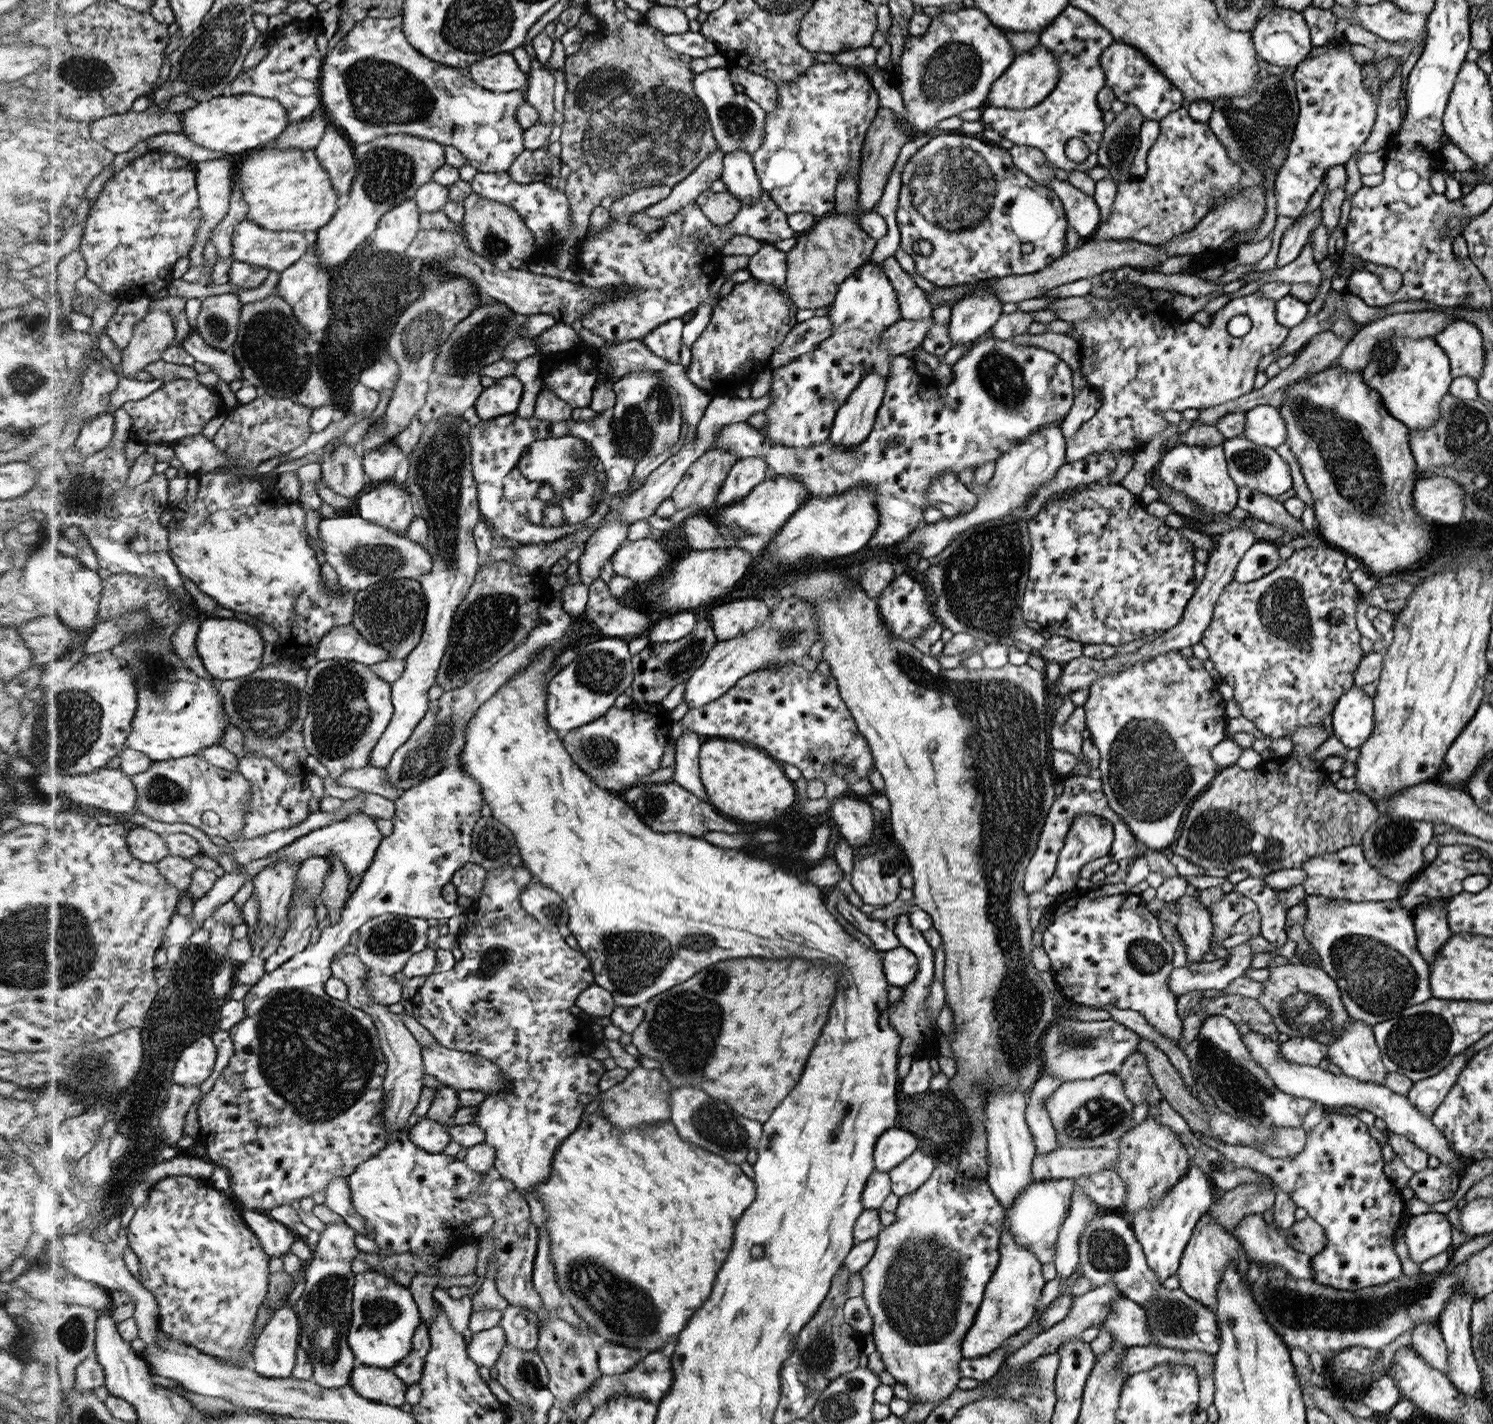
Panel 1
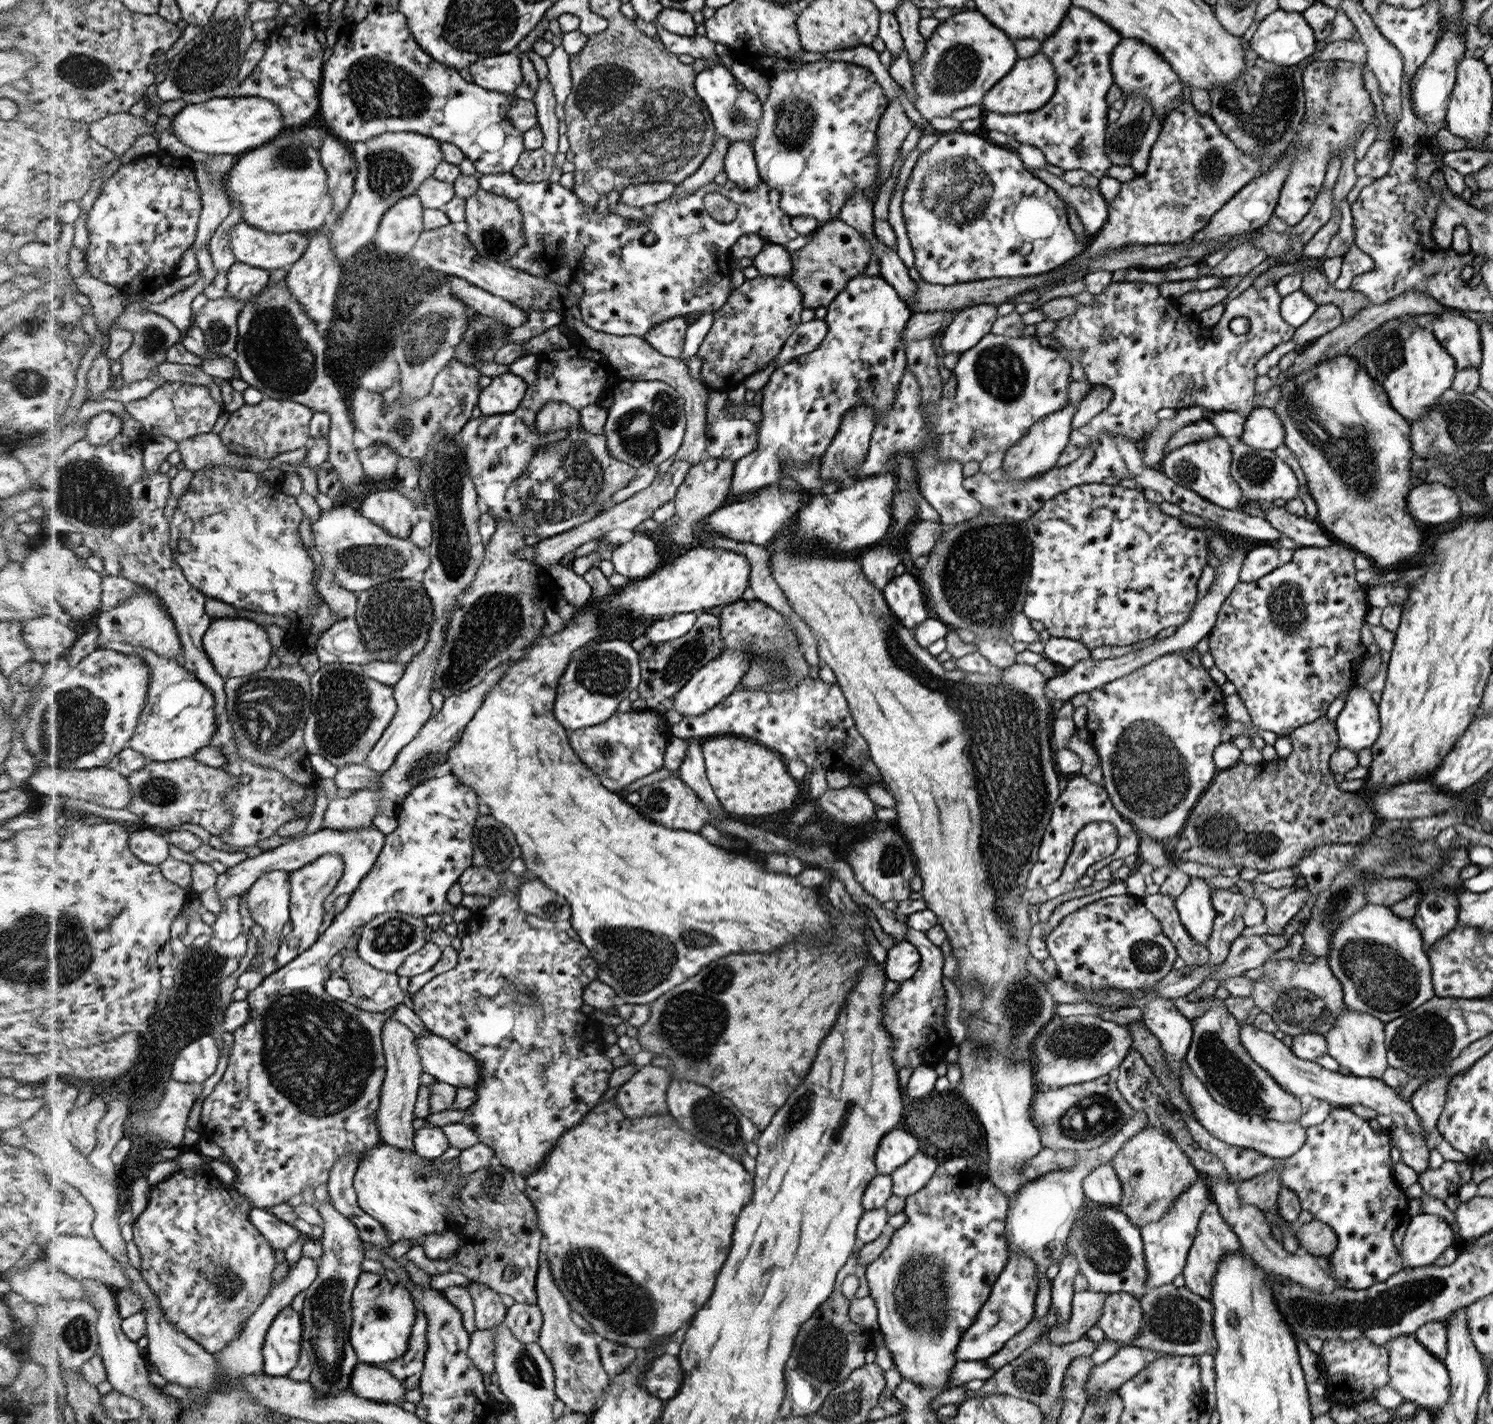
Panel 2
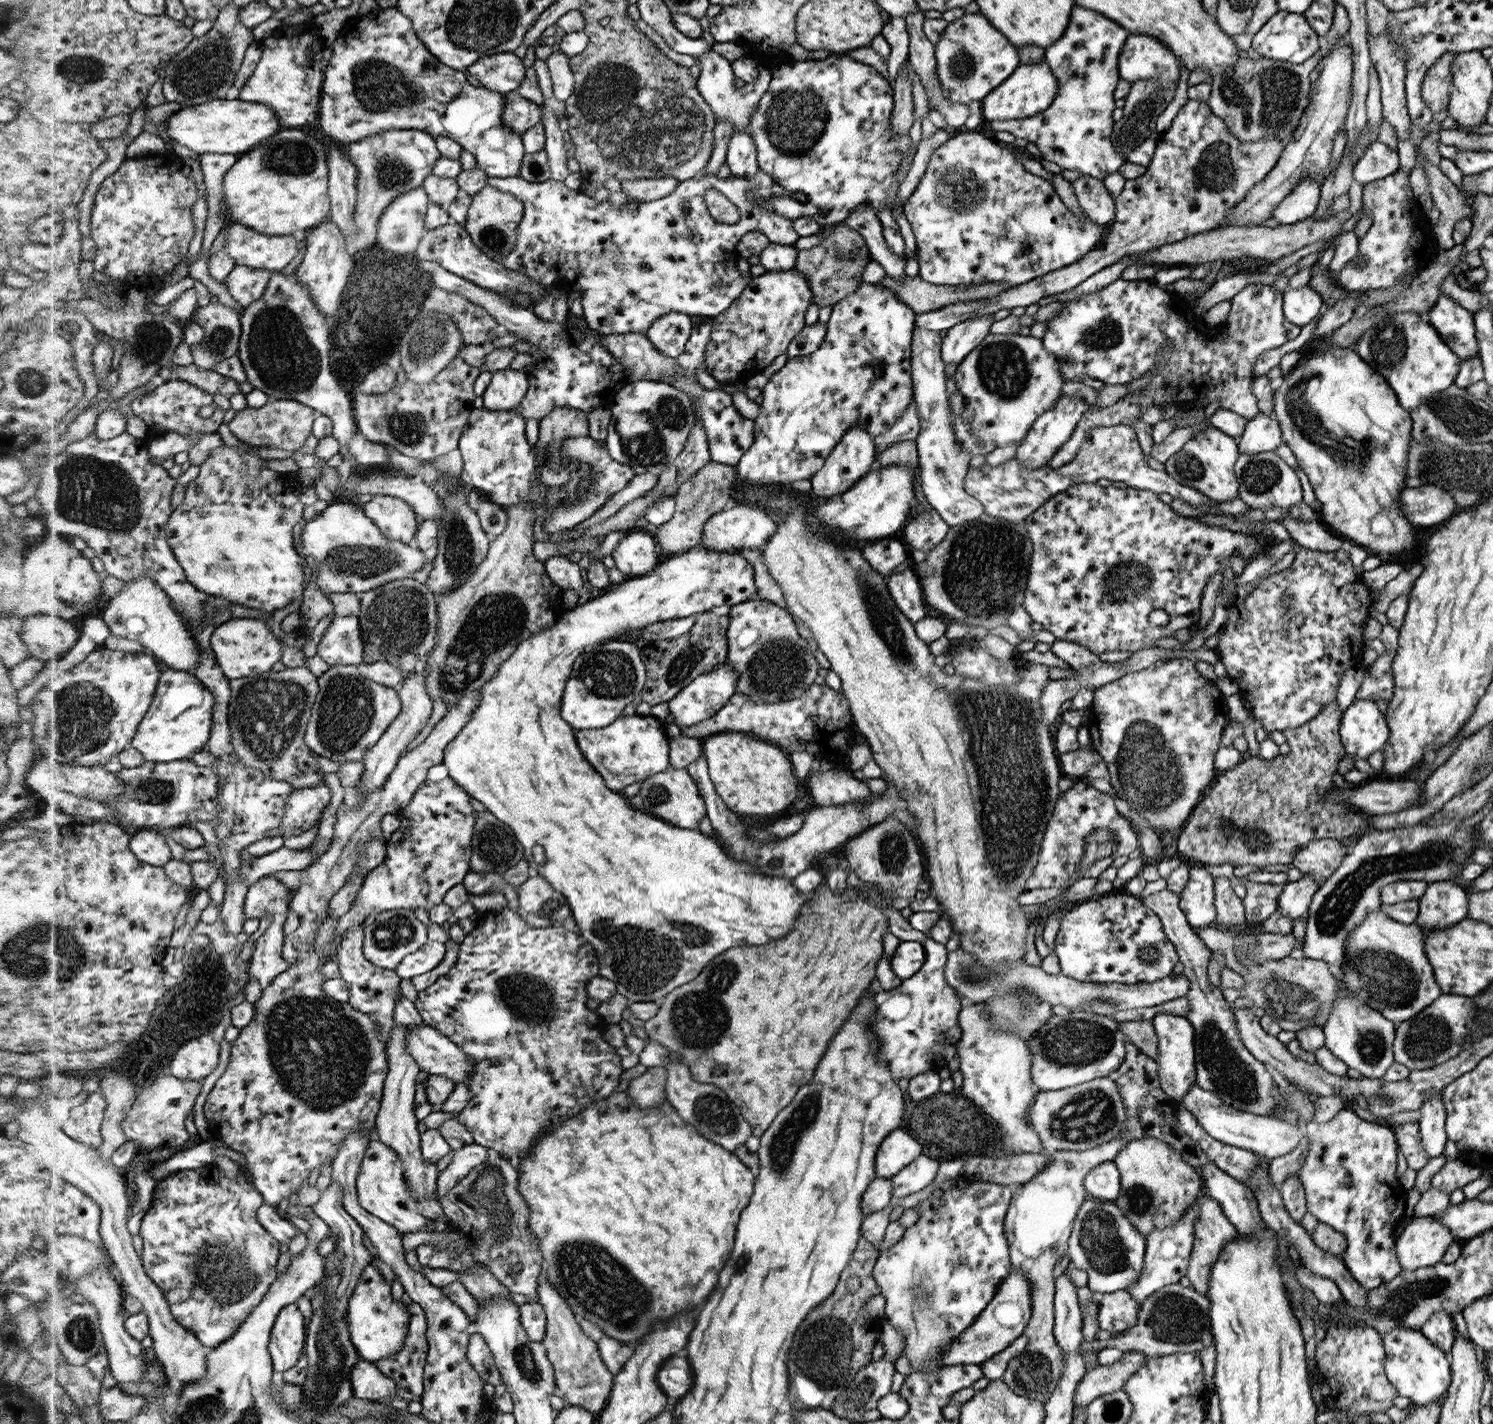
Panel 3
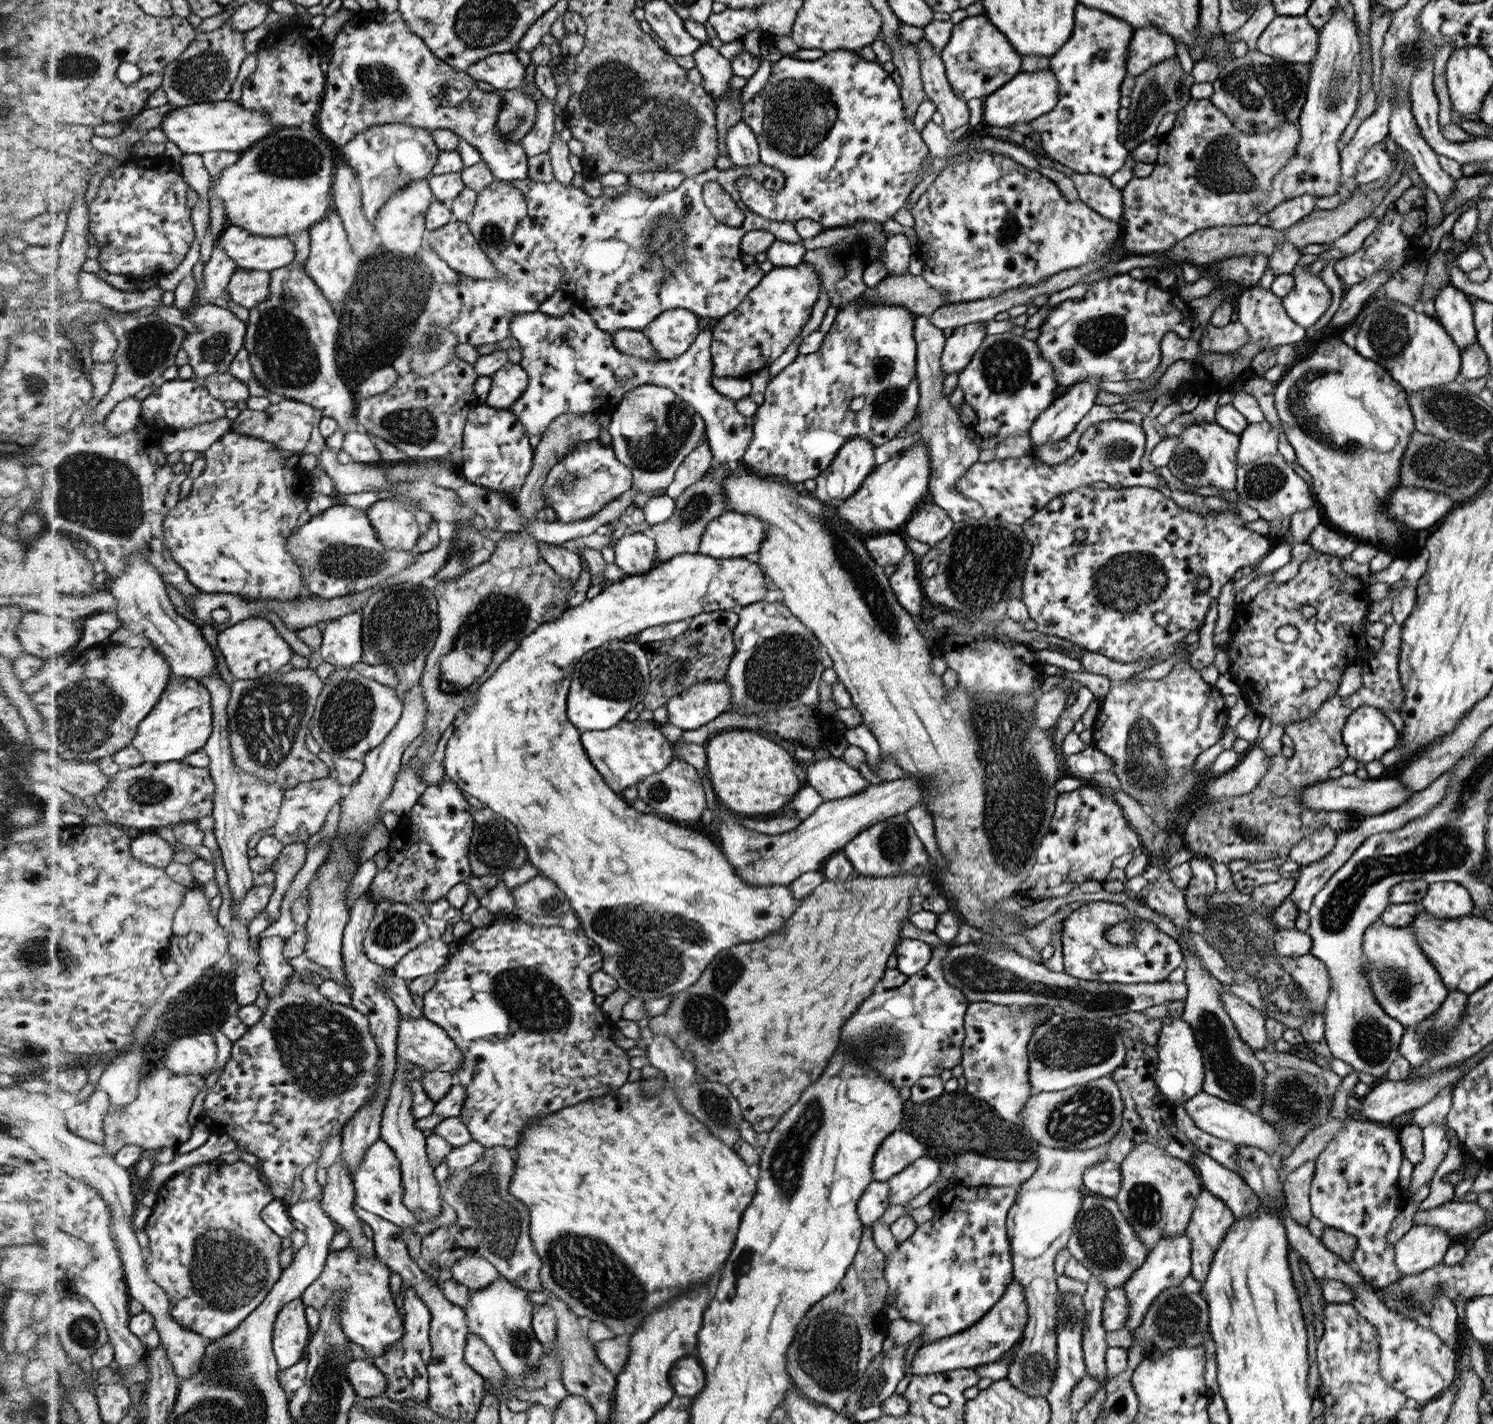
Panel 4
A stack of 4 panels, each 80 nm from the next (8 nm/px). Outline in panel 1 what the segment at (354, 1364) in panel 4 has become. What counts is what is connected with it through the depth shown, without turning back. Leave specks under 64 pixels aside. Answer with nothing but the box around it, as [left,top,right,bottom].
[349,1365,408,1407]

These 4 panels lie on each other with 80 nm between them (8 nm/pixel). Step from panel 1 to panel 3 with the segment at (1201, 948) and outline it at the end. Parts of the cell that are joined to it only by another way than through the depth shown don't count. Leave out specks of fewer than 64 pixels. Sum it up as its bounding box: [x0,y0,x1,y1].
[1179,863,1217,931]

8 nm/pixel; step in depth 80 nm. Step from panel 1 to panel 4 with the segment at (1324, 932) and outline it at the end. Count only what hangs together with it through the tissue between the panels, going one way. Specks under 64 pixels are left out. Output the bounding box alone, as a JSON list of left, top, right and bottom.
[1364,919,1449,1027]

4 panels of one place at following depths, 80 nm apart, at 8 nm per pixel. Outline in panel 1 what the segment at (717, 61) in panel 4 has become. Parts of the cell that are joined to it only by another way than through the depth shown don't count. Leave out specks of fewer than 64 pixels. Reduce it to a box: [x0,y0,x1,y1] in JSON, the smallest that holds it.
[695,67,766,155]

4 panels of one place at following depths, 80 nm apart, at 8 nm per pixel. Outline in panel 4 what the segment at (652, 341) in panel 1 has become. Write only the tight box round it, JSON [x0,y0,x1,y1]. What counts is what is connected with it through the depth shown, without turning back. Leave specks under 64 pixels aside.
[644,308,698,359]

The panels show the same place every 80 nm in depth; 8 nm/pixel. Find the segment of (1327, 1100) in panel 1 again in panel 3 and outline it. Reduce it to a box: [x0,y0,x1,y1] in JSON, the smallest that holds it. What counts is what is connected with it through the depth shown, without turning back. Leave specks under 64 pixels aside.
[1231,1008,1385,1104]

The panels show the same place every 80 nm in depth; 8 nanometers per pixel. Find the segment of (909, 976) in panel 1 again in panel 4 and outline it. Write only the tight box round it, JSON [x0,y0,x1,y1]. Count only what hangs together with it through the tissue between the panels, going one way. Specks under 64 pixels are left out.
[895,939,934,977]

